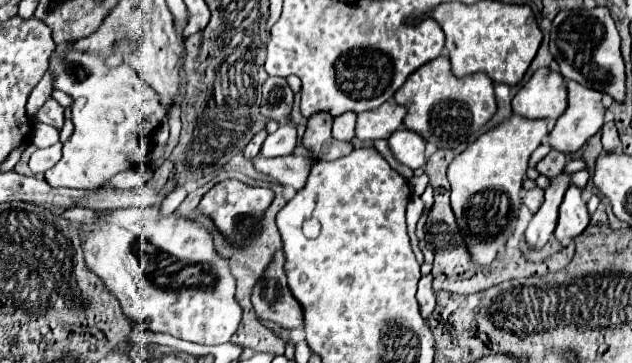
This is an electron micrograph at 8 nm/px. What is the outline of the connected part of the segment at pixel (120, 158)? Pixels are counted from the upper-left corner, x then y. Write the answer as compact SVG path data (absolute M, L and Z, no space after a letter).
M65 43L55 49L49 71L55 75L55 89L65 91L73 97L71 119L75 125L71 139L63 145L61 161L45 173L45 179L51 187L97 189L111 175L147 162L151 131L159 127L165 111L163 107L159 107L159 97L155 95L155 91L137 75L135 69L127 65L119 65L115 69L105 67L105 59L89 53L73 53L73 43Z

